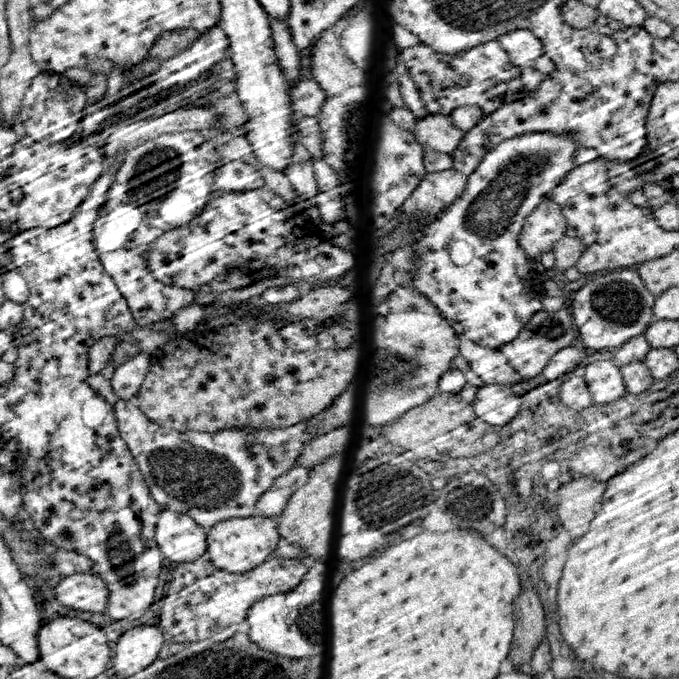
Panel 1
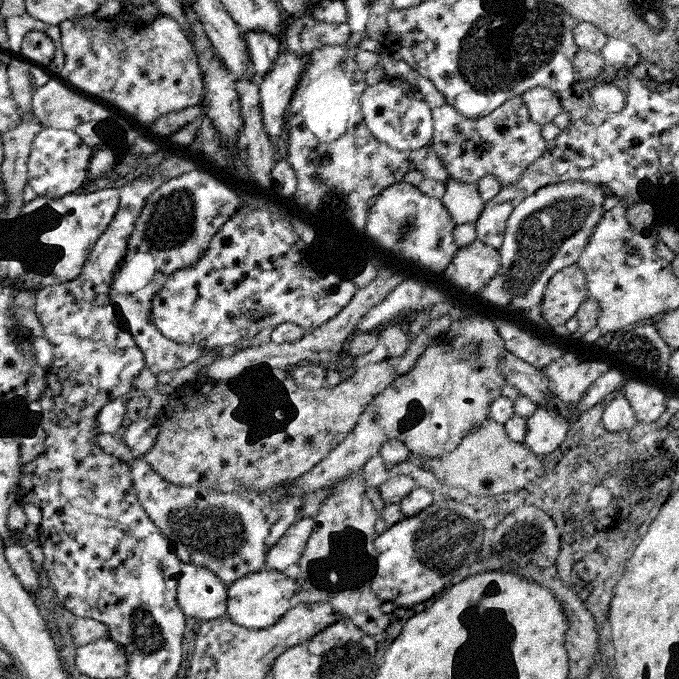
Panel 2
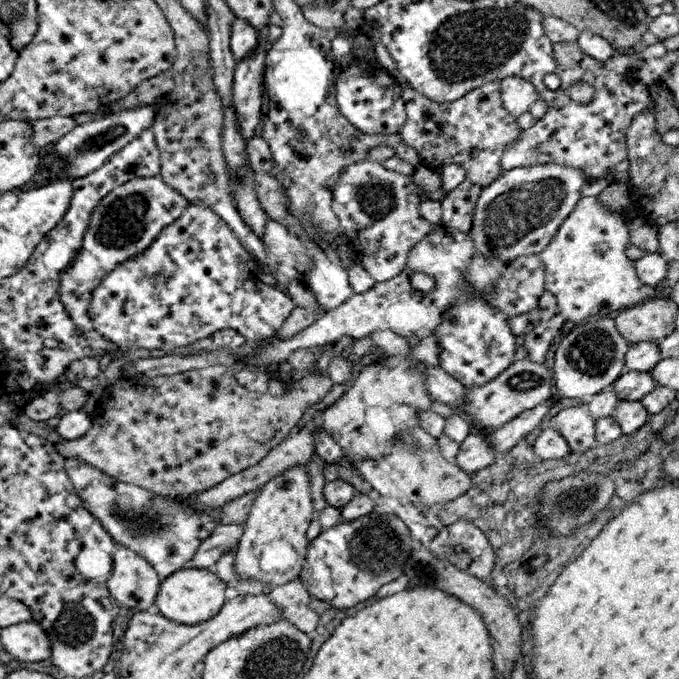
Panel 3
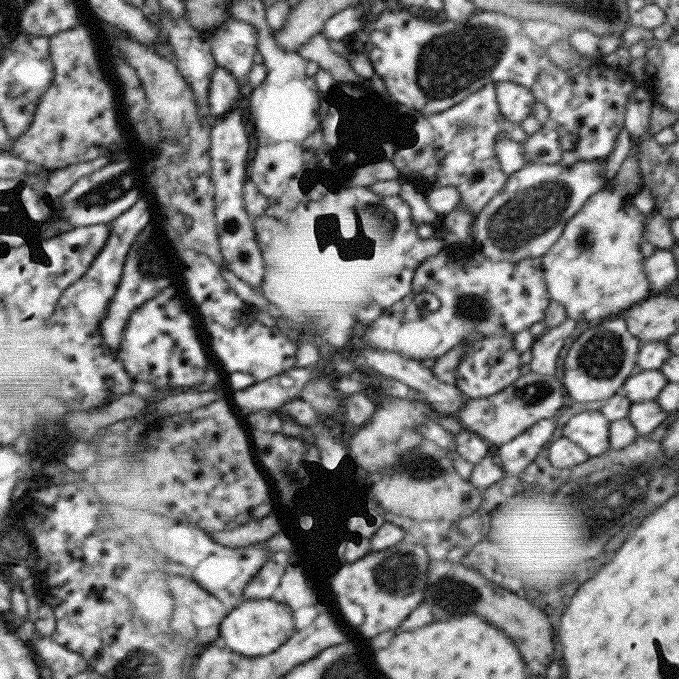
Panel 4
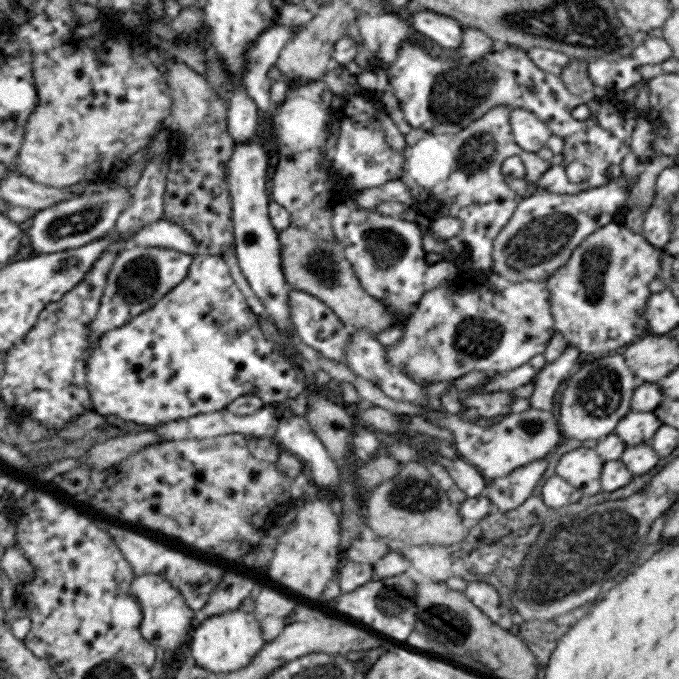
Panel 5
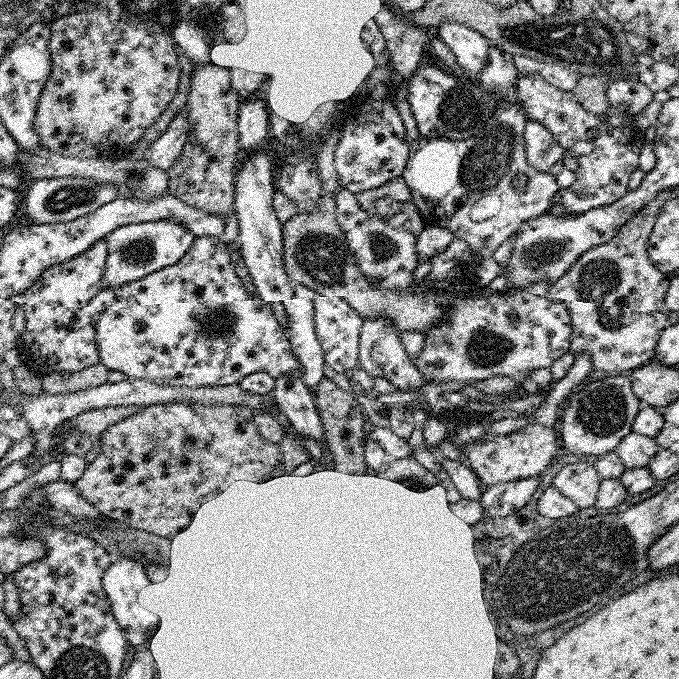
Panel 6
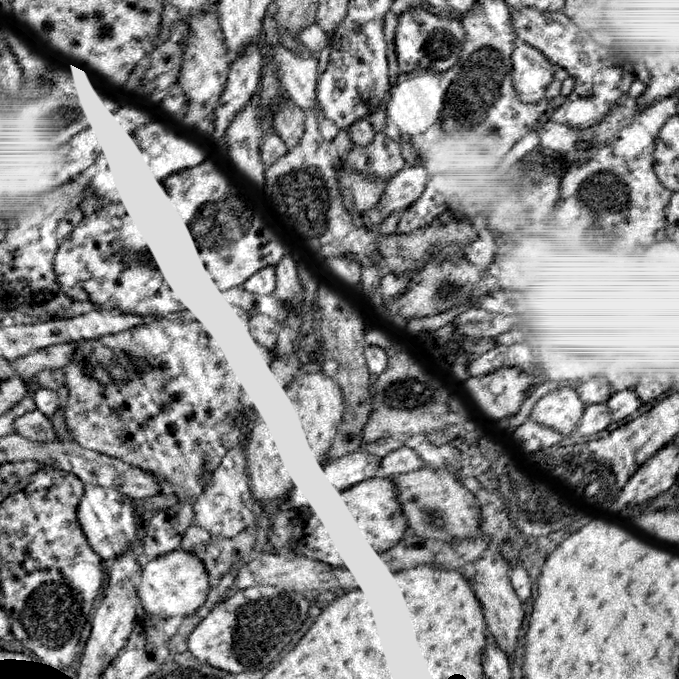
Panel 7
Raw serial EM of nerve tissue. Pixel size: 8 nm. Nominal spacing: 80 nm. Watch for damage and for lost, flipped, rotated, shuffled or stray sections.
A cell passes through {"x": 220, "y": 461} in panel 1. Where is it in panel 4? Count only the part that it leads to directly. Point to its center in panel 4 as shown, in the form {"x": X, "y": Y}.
{"x": 182, "y": 549}

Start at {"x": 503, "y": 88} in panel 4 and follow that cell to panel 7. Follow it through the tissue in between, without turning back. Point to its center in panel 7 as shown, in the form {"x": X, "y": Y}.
{"x": 532, "y": 73}

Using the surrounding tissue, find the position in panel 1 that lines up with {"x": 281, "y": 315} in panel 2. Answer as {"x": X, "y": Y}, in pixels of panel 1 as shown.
{"x": 274, "y": 275}

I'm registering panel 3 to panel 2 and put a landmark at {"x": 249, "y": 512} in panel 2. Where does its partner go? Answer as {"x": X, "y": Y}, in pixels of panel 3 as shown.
{"x": 185, "y": 506}

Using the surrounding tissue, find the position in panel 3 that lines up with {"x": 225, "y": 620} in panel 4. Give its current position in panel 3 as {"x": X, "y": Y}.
{"x": 159, "y": 589}

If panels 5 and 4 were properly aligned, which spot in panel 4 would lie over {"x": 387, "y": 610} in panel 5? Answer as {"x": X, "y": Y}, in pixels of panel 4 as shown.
{"x": 391, "y": 583}

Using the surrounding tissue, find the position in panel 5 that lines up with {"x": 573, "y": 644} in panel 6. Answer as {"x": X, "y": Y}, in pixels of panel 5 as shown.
{"x": 584, "y": 637}

